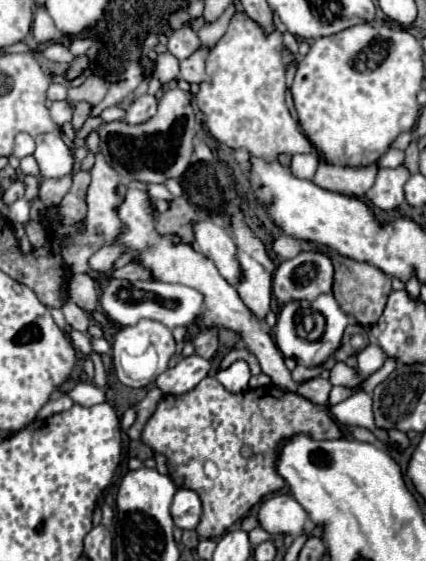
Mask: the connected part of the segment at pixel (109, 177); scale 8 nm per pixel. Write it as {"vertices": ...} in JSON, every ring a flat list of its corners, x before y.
{"vertices":[[97,152,95,154,95,164,91,168,91,186,87,190,87,220,83,224,83,234,71,238,69,244,63,246,61,254,63,260,67,262,67,266,73,270,73,274,79,272,87,272,89,270,89,258,103,246,111,246,115,244,115,240,125,232,125,224,117,218,117,206,121,206,121,202,125,200,125,192,127,186,123,184,123,180,117,176,117,172,105,162,103,154]]}

